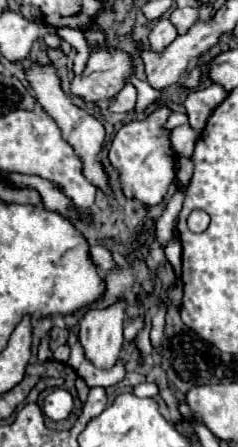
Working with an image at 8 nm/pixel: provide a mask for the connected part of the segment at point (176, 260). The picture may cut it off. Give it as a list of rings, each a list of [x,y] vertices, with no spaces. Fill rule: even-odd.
[[[171,236],[171,240],[165,244],[165,256],[169,260],[169,264],[173,266],[175,274],[181,274],[181,244],[177,240],[177,236]]]

